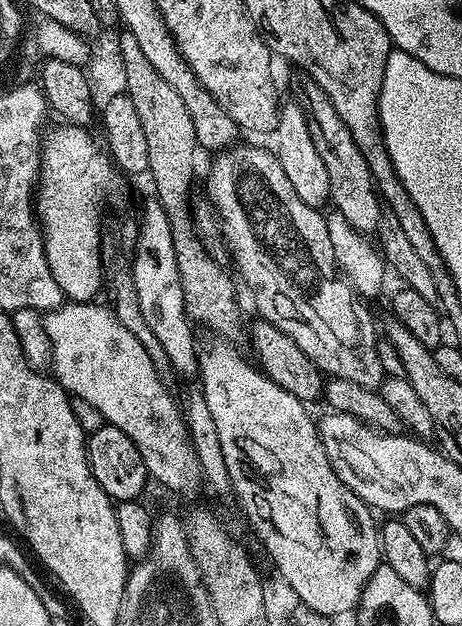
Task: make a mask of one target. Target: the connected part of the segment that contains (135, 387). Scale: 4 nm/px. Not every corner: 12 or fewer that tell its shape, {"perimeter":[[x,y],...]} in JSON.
{"perimeter":[[113,309],[49,311],[53,377],[170,490],[203,481],[179,403]]}

